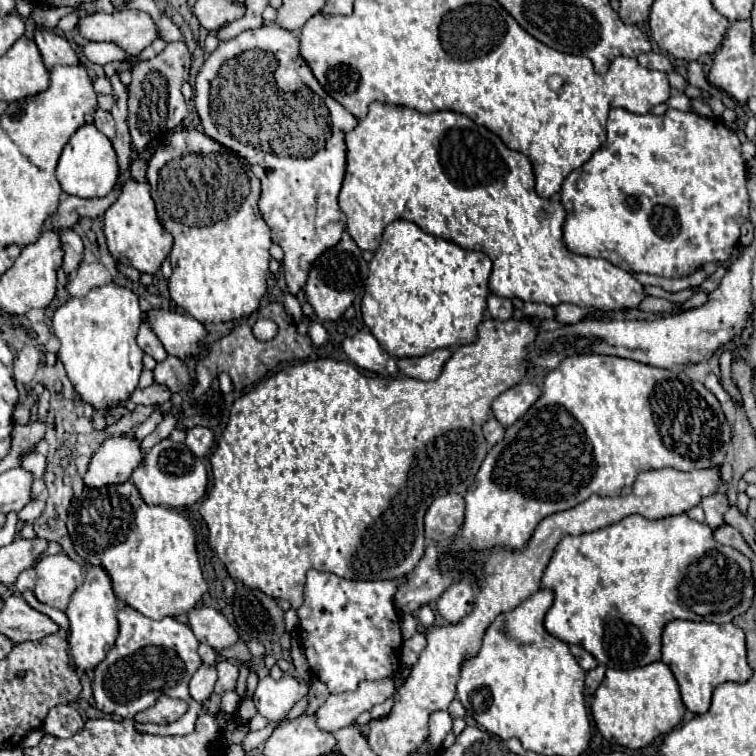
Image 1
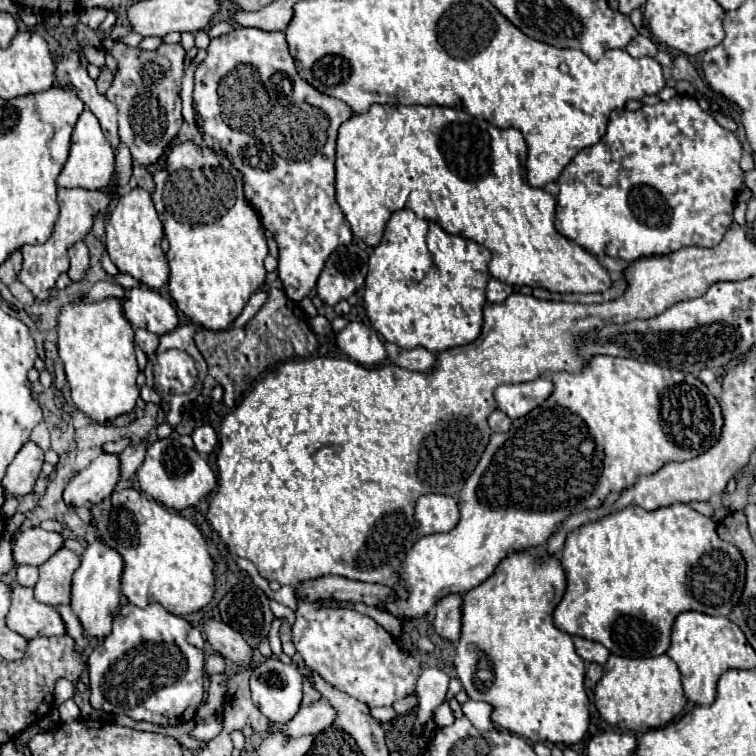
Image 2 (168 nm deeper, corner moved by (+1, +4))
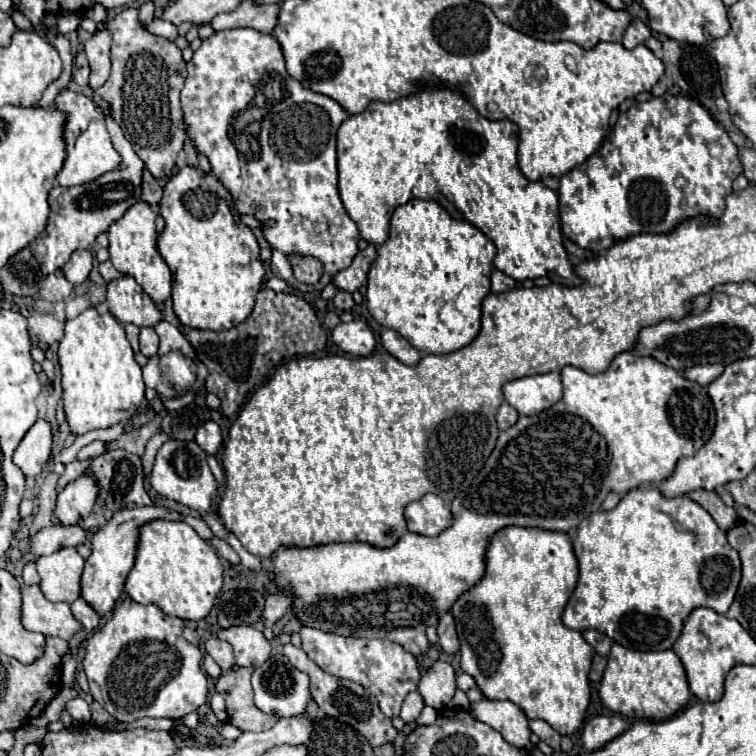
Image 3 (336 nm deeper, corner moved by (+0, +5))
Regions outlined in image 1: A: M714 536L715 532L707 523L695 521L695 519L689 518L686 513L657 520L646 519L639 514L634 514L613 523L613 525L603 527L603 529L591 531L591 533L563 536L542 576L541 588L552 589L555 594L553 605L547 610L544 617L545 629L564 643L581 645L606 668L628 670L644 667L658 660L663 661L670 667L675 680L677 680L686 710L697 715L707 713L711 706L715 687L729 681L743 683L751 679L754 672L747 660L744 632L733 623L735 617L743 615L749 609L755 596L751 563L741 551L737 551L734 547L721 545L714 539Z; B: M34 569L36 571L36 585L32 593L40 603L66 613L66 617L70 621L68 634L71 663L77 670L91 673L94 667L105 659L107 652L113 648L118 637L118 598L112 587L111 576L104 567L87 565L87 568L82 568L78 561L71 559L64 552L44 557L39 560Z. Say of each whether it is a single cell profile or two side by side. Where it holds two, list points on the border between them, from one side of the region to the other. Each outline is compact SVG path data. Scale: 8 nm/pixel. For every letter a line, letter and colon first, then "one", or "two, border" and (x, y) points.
A: two, border (732, 622), (718, 623), (683, 618), (671, 620), (661, 633), (660, 659)
B: two, border (85, 569), (84, 578), (70, 595), (64, 611)

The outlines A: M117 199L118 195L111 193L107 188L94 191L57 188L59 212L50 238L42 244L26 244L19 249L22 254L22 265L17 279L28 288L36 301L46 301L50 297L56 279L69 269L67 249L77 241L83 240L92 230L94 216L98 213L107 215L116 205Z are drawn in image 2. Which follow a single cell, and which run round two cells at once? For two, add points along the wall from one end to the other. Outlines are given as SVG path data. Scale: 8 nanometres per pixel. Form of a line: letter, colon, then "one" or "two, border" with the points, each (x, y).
A: one

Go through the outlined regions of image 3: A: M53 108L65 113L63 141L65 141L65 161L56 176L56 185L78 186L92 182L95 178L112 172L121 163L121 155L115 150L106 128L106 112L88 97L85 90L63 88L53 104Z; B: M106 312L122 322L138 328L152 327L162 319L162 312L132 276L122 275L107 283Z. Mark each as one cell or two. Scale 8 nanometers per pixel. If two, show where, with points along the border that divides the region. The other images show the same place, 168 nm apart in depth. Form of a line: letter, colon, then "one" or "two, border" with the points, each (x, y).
A: one
B: one

